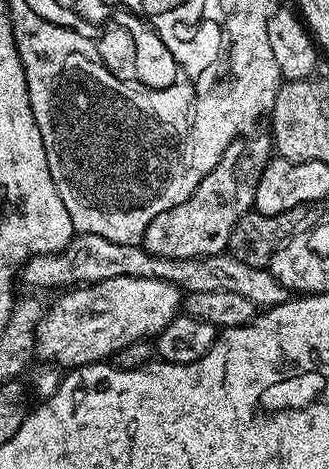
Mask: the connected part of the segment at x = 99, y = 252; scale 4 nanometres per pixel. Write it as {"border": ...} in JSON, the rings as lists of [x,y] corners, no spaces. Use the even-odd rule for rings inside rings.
{"border":[[[76,234],[73,239],[62,250],[55,254],[37,254],[29,256],[19,271],[19,277],[33,287],[61,287],[57,289],[69,289],[74,286],[86,283],[98,283],[107,281],[111,277],[151,277],[157,281],[167,281],[180,287],[182,292],[207,293],[214,289],[224,289],[230,293],[240,293],[247,297],[258,309],[268,309],[285,302],[290,298],[291,292],[284,287],[270,271],[264,267],[255,265],[243,265],[234,255],[222,253],[220,255],[208,255],[198,259],[172,259],[171,257],[155,257],[151,252],[146,251],[144,246],[132,243],[131,245],[119,245],[115,241],[107,241],[107,237],[100,237],[99,234]]]}

